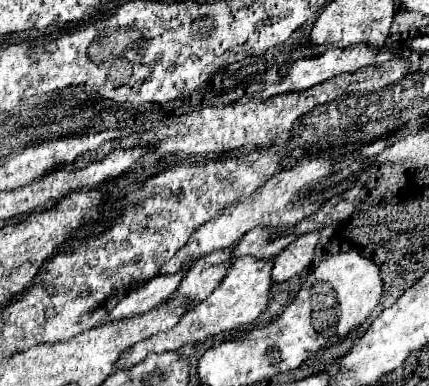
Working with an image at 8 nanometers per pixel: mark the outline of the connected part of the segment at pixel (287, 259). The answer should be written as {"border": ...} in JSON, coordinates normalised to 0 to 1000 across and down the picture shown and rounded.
{"border":[[[744,601],[697,611],[678,637],[669,637],[650,663],[641,663],[636,725],[660,731],[711,699],[730,679],[739,637],[744,637]]]}

